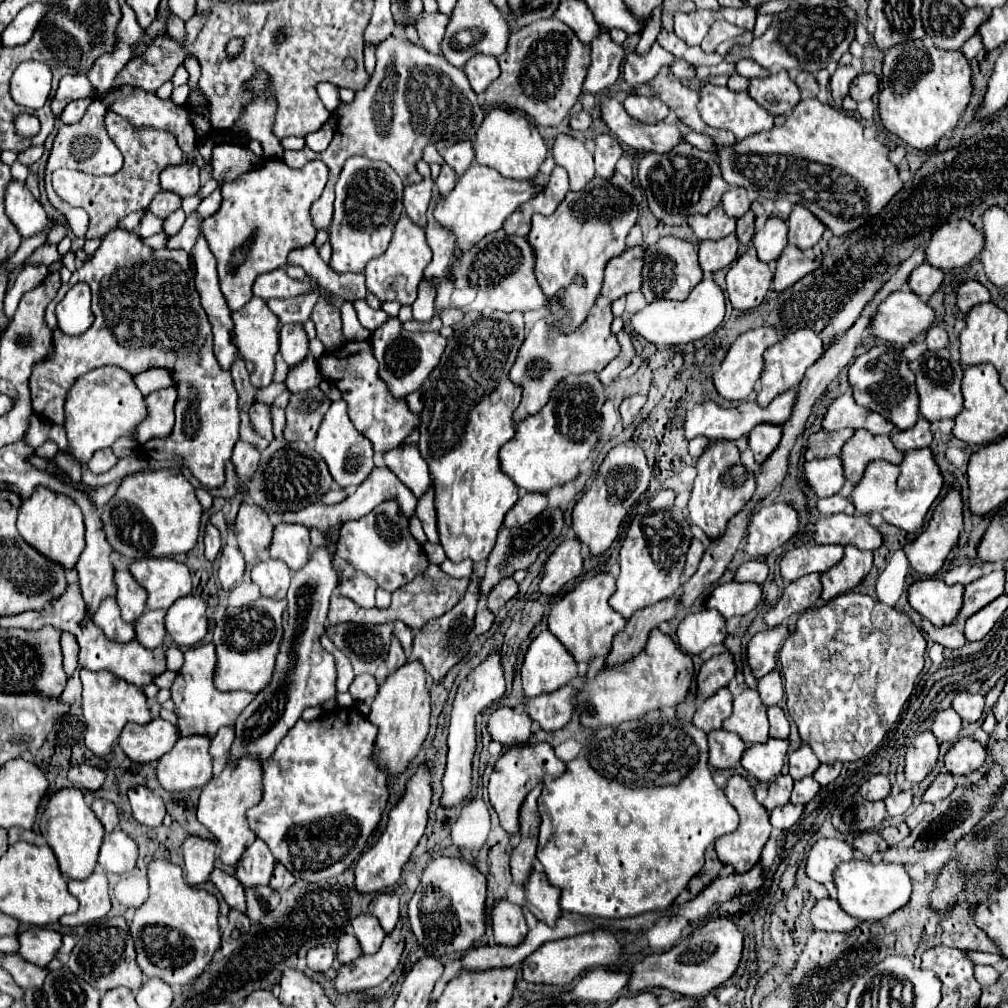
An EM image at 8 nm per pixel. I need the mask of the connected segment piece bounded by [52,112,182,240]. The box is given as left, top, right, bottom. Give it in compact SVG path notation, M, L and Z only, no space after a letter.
M108 112L104 122L112 142L124 154L124 166L120 168L120 172L112 176L92 176L80 170L60 168L52 174L52 186L56 194L70 206L80 206L88 212L90 226L86 232L86 240L104 238L130 212L148 208L152 198L161 190L160 180L158 180L160 170L166 164L182 162L182 150L178 148L178 142L174 140L174 136L170 136L170 132L158 132L158 130L134 132L134 128L130 128L130 124L126 124L126 120L122 120L114 112Z

